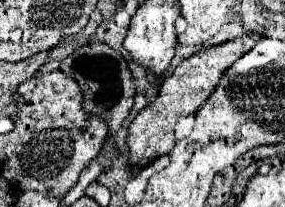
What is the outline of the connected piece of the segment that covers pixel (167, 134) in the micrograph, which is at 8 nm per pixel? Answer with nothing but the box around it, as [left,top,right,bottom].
[127,34,259,166]

